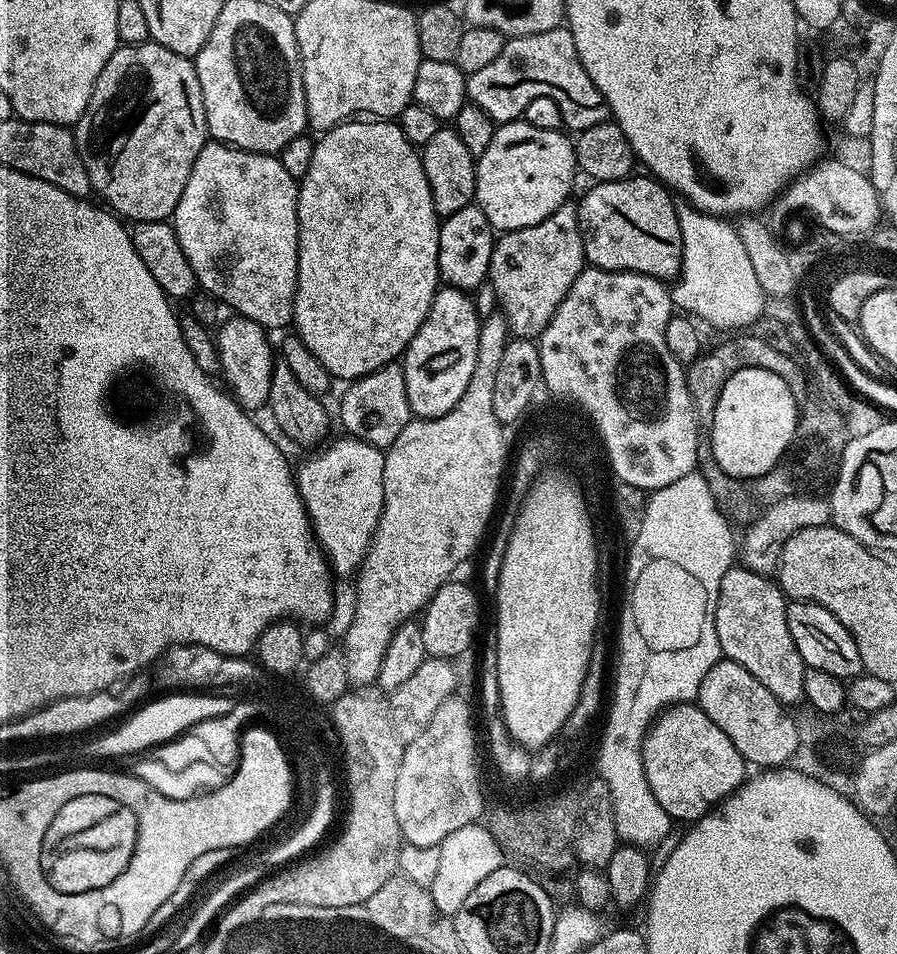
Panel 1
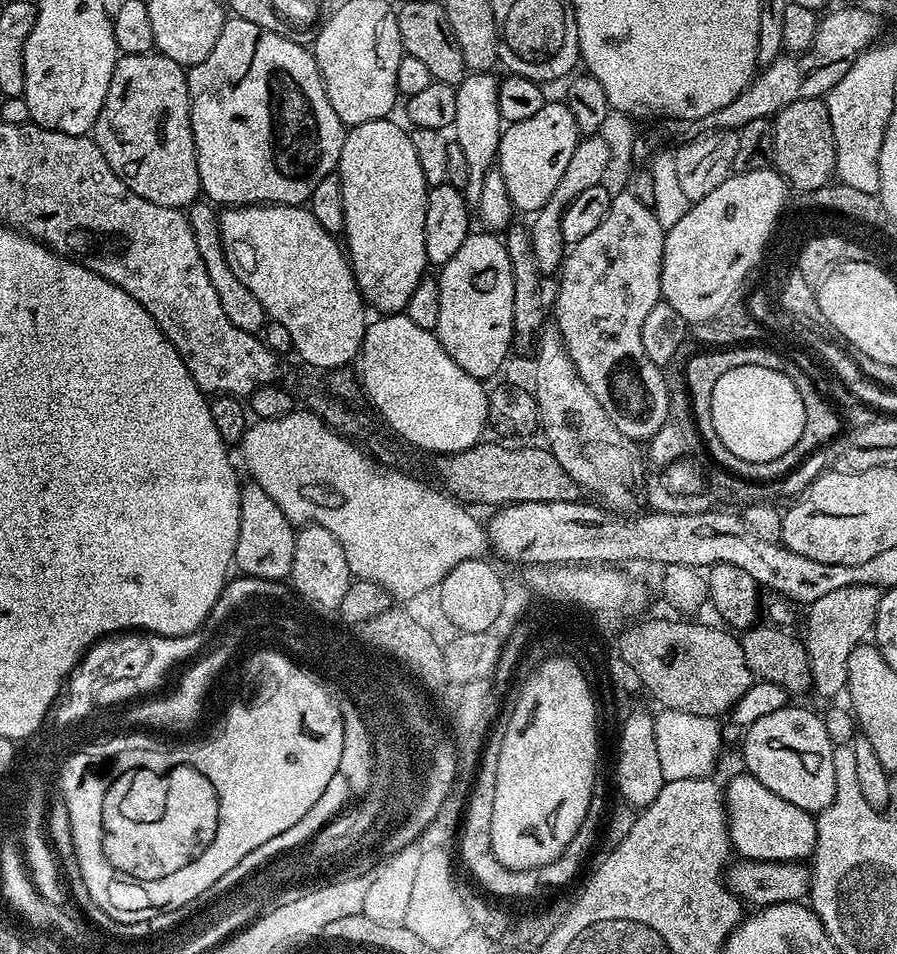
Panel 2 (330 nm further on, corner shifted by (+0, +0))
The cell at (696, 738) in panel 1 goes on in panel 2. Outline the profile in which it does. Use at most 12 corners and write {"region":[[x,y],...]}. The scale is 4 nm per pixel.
{"region":[[741,774],[724,792],[745,860],[804,862],[816,821]]}

